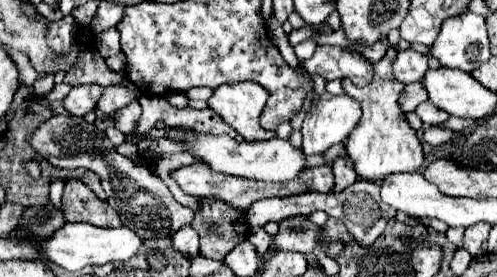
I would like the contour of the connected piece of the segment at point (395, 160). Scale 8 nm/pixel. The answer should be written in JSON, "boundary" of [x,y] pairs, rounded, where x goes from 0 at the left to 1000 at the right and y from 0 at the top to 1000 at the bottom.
{"boundary":[[[779,173],[775,202],[751,231],[755,267],[738,310],[718,318],[698,282],[686,296],[694,339],[714,354],[730,397],[722,462],[702,491],[694,520],[702,570],[714,592],[714,621],[730,650],[771,650],[791,621],[835,621],[851,592],[851,542],[839,477],[815,440],[815,404],[799,375],[799,354],[815,310],[799,296],[787,260],[795,195],[799,195],[795,173]]]}

